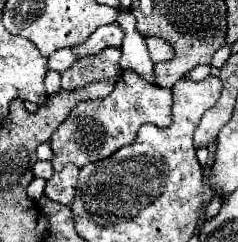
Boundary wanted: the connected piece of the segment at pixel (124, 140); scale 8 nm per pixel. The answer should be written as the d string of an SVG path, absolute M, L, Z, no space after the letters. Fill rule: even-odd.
M126 70L120 80L116 82L116 88L110 96L102 100L88 101L78 104L72 113L58 126L58 130L50 138L50 146L54 150L54 170L60 172L66 164L76 164L78 168L104 160L112 156L116 150L132 144L136 140L138 128L142 124L154 124L160 128L170 126L172 122L172 92L170 88L160 88L144 78L136 76L134 72ZM91 107L91 116L81 116L81 110Z

